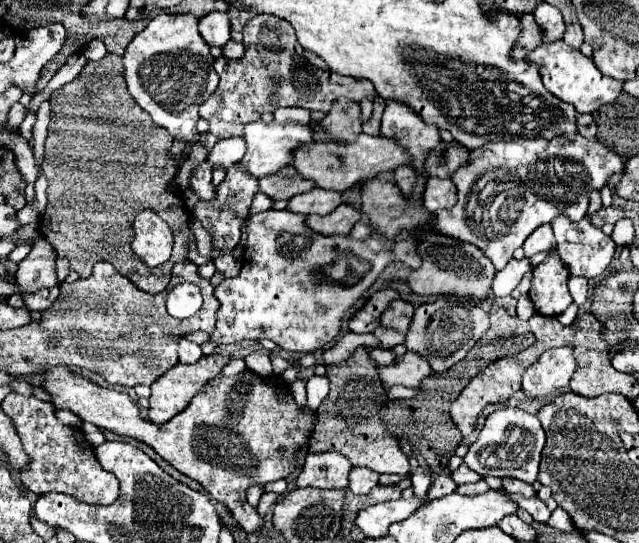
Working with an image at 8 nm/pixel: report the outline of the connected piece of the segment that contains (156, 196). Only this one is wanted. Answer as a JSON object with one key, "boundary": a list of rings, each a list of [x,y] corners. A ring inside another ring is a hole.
{"boundary":[[[107,53],[101,61],[89,61],[81,75],[53,91],[51,95],[51,123],[49,135],[45,141],[45,161],[43,173],[49,181],[47,187],[47,209],[39,223],[39,233],[53,243],[59,257],[67,257],[69,269],[79,277],[89,277],[93,263],[99,259],[111,261],[113,267],[131,279],[145,293],[161,293],[167,289],[173,265],[179,261],[187,261],[189,243],[195,243],[195,235],[191,231],[191,213],[185,207],[181,195],[173,189],[175,165],[169,149],[173,145],[173,137],[163,127],[157,127],[145,113],[137,109],[131,95],[127,93],[121,69],[121,57]],[[151,207],[157,211],[173,229],[177,239],[175,255],[165,263],[165,273],[151,273],[141,259],[135,257],[129,243],[133,239],[133,219]]]}

